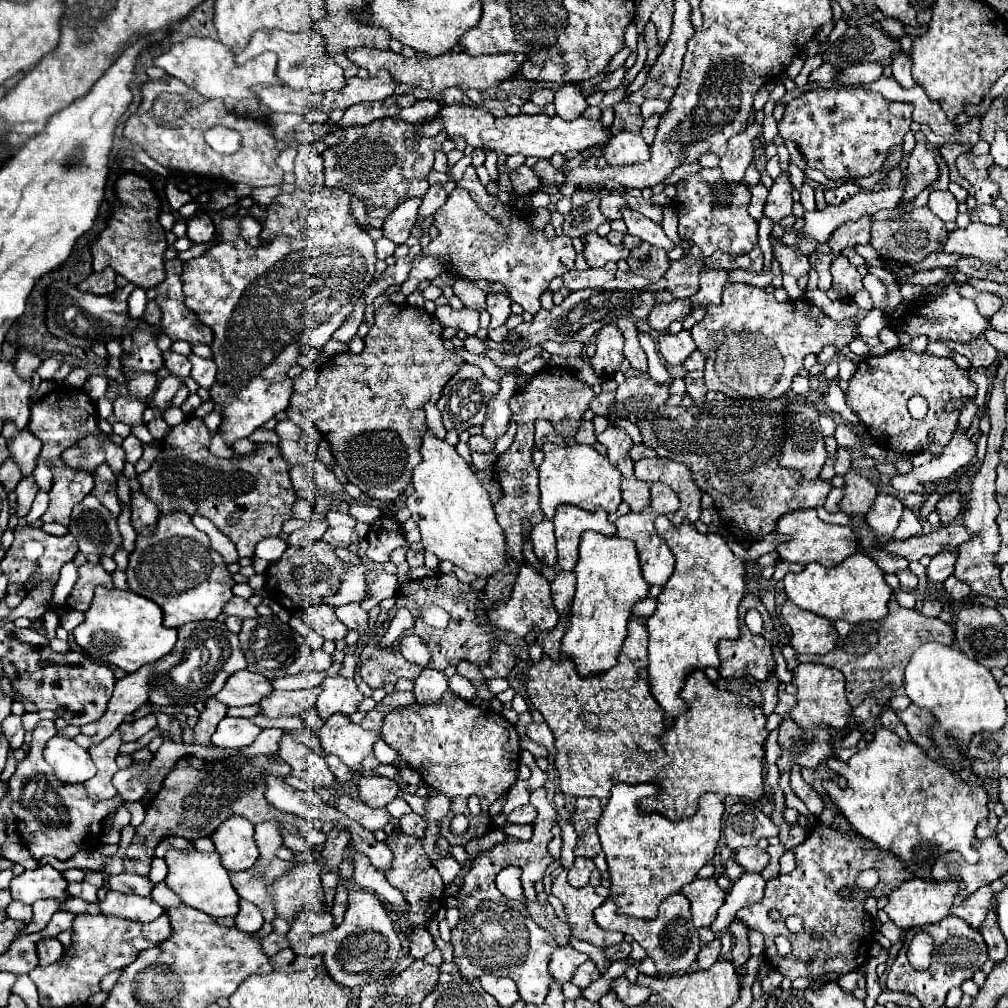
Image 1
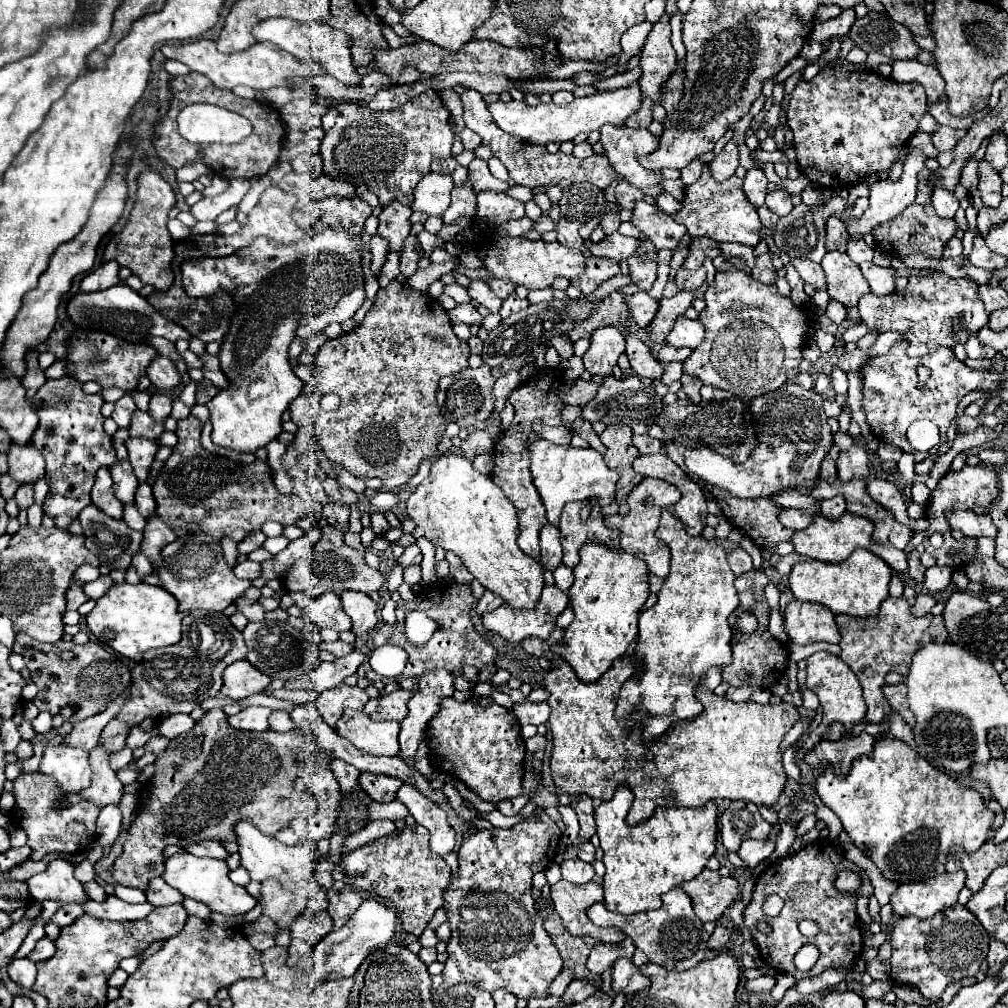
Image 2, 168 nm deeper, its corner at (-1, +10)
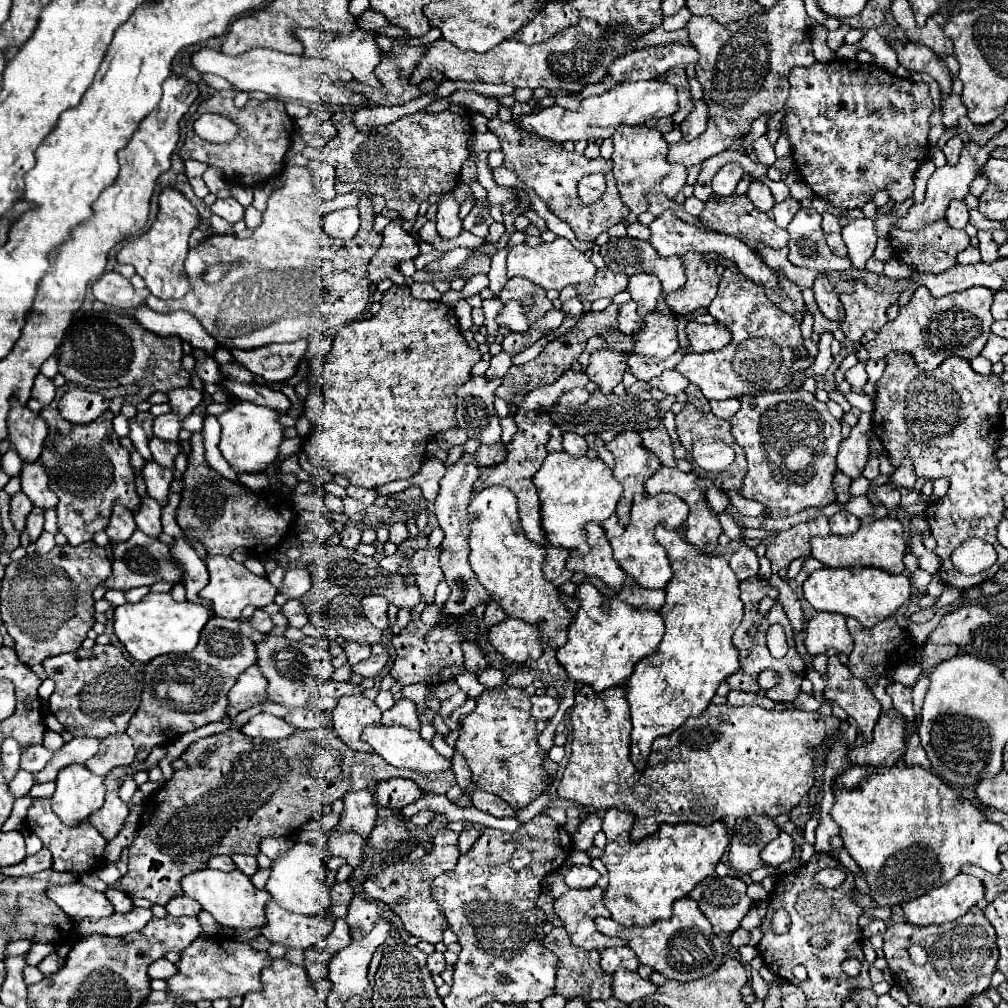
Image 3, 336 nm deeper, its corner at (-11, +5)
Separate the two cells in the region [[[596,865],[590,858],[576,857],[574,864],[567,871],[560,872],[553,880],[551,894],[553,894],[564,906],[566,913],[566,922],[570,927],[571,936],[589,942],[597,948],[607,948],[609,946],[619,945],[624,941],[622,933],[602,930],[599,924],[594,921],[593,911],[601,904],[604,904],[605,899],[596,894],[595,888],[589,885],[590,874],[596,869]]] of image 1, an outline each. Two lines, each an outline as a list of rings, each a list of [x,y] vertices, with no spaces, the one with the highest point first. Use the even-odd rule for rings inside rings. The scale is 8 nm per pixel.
[[[576,857],[574,864],[567,870],[567,882],[573,888],[584,888],[589,885],[590,874],[596,869],[590,858]]]
[[[567,871],[560,872],[553,882],[551,894],[564,906],[566,922],[570,927],[572,937],[603,949],[619,945],[624,941],[625,934],[602,930],[594,921],[593,911],[604,904],[605,899],[596,894],[593,886],[573,888],[567,882]]]

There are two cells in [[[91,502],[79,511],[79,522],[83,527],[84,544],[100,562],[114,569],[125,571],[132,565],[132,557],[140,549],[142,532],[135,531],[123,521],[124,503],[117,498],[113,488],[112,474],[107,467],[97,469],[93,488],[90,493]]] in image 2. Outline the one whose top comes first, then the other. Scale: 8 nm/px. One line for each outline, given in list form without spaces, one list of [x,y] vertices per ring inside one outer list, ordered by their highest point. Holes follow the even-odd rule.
[[[107,467],[97,469],[90,498],[107,516],[122,519],[124,503],[115,495],[112,474]]]
[[[89,503],[79,511],[84,544],[100,562],[125,571],[140,549],[142,532],[135,531],[123,521],[107,516],[98,506]]]

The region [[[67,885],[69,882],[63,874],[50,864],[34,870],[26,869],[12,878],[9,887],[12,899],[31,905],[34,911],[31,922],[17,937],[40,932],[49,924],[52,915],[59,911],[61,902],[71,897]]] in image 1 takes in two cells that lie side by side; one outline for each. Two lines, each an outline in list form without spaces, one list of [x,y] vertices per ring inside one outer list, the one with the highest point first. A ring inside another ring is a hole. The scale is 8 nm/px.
[[[44,864],[14,876],[9,889],[14,901],[32,905],[40,899],[65,901],[71,897],[67,892],[67,885],[69,882],[59,870],[55,870],[50,864]]]
[[[40,899],[32,904],[33,913],[31,922],[18,933],[17,937],[40,932],[49,924],[52,915],[59,911],[61,901],[54,899]]]

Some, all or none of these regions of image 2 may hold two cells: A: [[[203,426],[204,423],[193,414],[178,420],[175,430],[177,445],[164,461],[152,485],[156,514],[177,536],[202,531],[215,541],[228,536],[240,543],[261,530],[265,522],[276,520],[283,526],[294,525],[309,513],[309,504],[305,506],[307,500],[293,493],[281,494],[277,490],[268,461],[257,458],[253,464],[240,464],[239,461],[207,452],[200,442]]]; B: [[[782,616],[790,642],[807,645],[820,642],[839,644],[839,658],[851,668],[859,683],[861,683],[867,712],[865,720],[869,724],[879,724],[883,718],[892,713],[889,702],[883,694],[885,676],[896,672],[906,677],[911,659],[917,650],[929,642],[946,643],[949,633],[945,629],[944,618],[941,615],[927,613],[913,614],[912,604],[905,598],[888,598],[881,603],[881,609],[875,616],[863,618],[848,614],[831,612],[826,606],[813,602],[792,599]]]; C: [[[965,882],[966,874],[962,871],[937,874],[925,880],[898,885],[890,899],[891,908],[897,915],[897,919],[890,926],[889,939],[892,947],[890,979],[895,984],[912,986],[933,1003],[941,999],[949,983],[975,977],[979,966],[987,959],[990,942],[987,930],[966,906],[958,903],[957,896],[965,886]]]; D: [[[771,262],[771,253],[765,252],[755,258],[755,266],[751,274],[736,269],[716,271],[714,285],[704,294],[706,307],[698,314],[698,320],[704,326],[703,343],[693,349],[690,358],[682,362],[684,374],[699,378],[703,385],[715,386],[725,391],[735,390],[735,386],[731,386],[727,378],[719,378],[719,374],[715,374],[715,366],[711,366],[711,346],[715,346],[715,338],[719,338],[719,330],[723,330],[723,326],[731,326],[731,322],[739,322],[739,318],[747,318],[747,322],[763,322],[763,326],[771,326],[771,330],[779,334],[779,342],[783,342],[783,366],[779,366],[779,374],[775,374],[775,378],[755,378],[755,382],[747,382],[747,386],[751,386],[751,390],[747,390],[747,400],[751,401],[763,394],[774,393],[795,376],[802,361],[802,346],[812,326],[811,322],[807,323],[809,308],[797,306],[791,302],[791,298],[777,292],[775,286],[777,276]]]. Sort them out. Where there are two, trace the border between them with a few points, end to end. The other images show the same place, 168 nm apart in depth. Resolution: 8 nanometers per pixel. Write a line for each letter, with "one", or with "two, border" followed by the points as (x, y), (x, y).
A: one
B: two, border (835, 615), (834, 619), (840, 635), (838, 643)
C: two, border (957, 903), (938, 911), (930, 917), (921, 918), (914, 915), (905, 915), (897, 918)
D: two, border (750, 275), (760, 281), (774, 285)

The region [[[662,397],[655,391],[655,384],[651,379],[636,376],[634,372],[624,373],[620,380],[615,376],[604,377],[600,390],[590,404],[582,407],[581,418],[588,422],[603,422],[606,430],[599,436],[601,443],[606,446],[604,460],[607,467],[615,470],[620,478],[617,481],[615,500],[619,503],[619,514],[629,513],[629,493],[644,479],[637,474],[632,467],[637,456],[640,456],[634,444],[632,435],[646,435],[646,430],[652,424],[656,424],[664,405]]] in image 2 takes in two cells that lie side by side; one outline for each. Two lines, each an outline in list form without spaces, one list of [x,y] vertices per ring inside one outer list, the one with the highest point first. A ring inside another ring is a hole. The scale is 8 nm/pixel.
[[[634,372],[624,373],[620,380],[615,376],[604,377],[600,390],[590,404],[582,407],[581,418],[588,422],[603,422],[621,424],[632,429],[632,435],[646,435],[646,430],[652,424],[656,424],[664,405],[662,397],[655,391],[655,384],[651,379],[636,376]]]
[[[610,424],[599,436],[606,446],[604,460],[607,467],[615,470],[620,478],[617,481],[615,500],[619,503],[619,514],[629,513],[629,493],[644,479],[632,467],[637,456],[640,456],[632,444],[632,429],[621,424]]]

